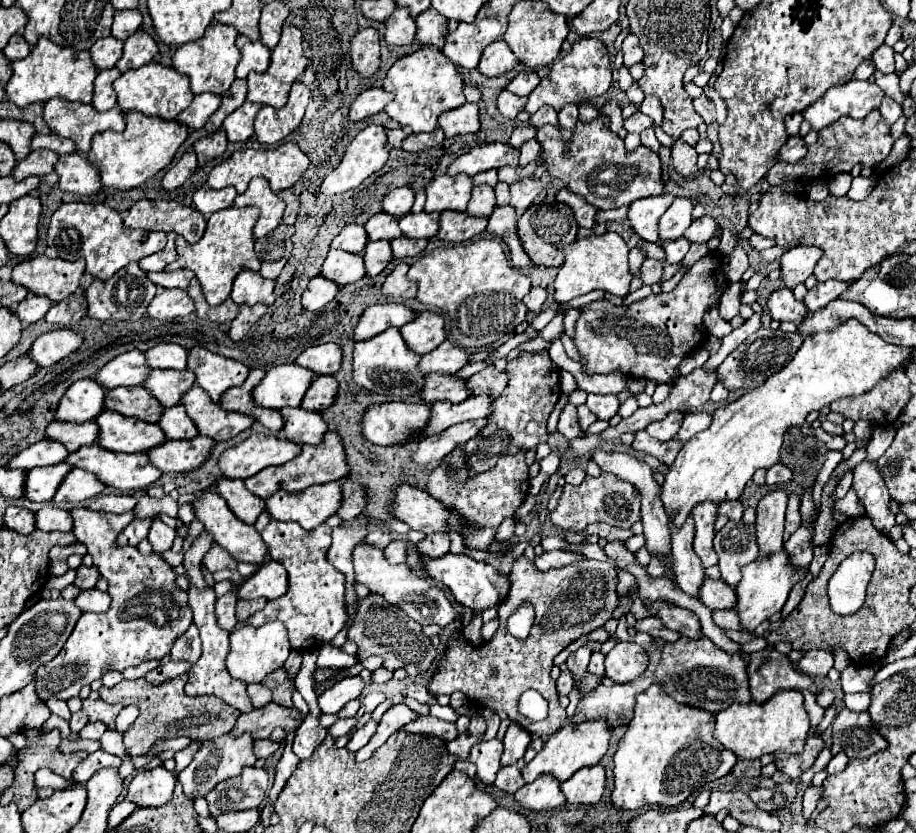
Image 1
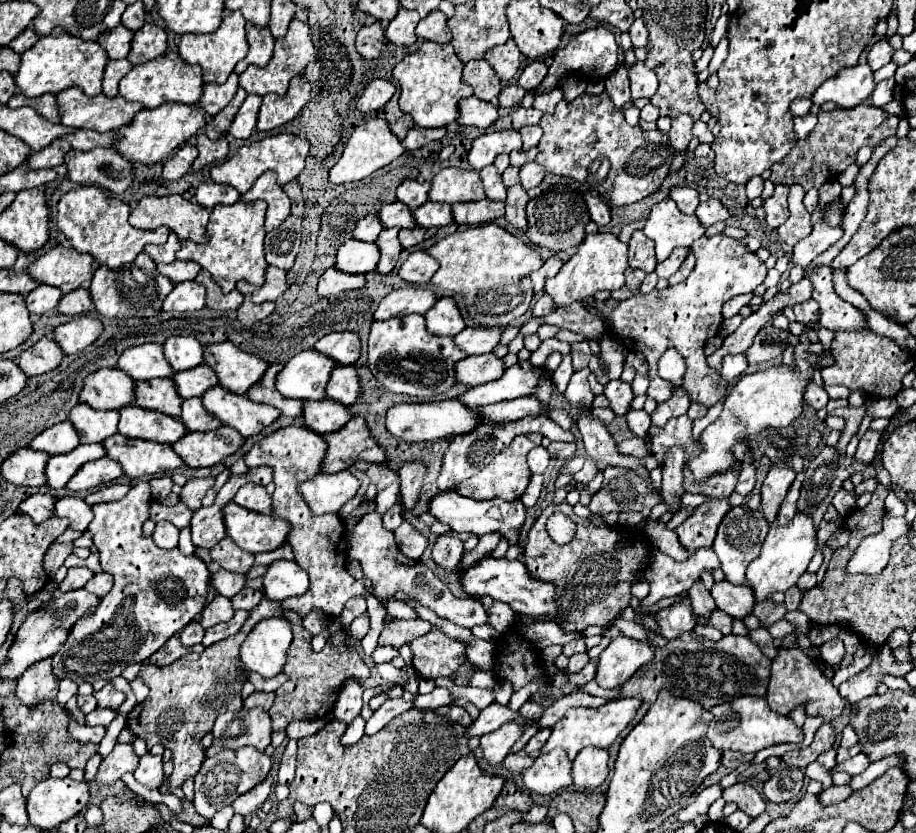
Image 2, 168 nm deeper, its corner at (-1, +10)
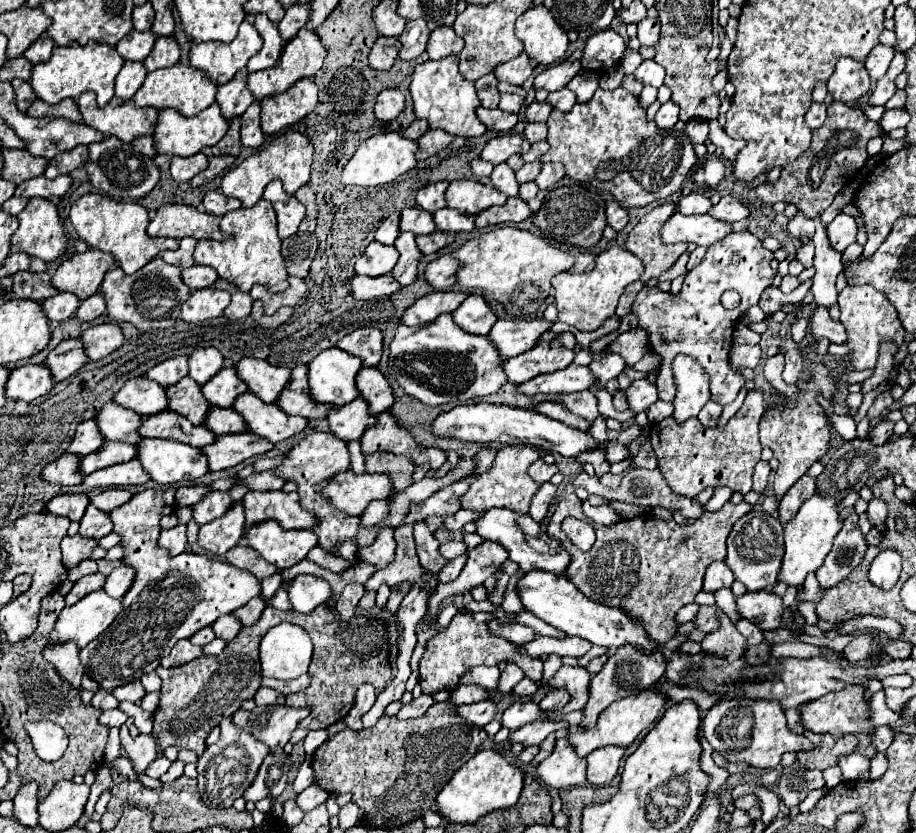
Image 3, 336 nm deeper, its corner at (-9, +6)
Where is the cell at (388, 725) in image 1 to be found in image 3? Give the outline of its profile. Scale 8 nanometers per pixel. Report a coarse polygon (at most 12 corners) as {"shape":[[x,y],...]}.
{"shape":[[462,685],[452,691],[454,705],[478,703],[490,697],[486,687]]}

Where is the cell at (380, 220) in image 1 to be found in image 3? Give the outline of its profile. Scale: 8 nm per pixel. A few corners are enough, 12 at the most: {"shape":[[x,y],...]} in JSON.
{"shape":[[402,211],[400,229],[414,235],[436,231],[428,211]]}

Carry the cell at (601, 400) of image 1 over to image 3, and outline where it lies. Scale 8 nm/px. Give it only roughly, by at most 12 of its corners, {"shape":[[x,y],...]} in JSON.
{"shape":[[648,379],[626,389],[630,409],[646,411],[658,401],[658,389]]}

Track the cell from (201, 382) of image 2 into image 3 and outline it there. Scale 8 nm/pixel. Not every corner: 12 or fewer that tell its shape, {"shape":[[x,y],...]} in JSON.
{"shape":[[224,367],[204,387],[204,397],[216,407],[232,401],[248,387],[234,367]]}

